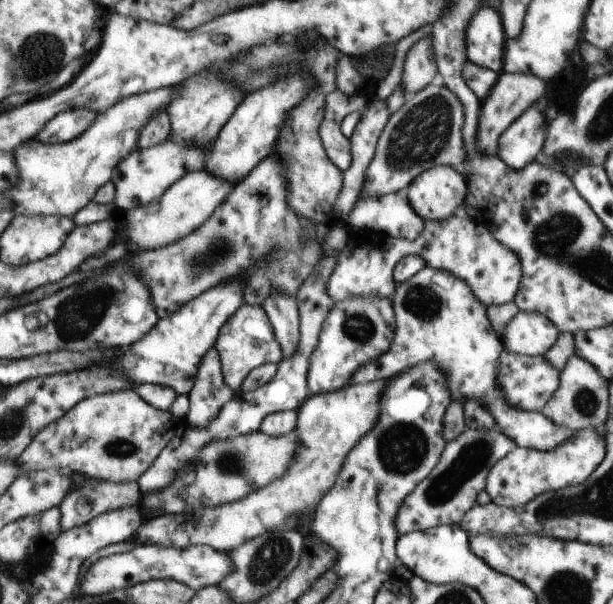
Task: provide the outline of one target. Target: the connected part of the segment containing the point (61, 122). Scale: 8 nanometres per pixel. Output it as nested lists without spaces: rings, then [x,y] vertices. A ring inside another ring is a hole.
[[[85,108],[63,112],[59,114],[59,118],[55,118],[55,122],[51,122],[51,126],[47,126],[47,130],[43,130],[43,134],[39,134],[37,140],[43,144],[69,142],[81,136],[93,120],[95,120],[95,112],[85,110]]]

